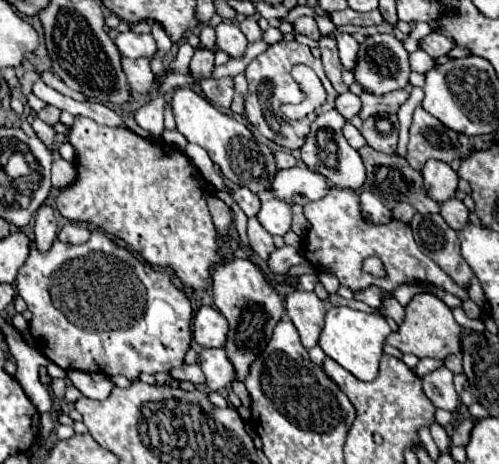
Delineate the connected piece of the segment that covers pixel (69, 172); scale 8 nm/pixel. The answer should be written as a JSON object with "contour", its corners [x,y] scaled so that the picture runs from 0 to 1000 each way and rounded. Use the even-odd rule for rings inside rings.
{"contour":[[[110,338],[106,373],[102,373],[102,390],[110,403],[118,403],[118,407],[138,403],[150,390],[150,377],[154,377],[154,364],[146,351],[130,347],[126,338]]]}

